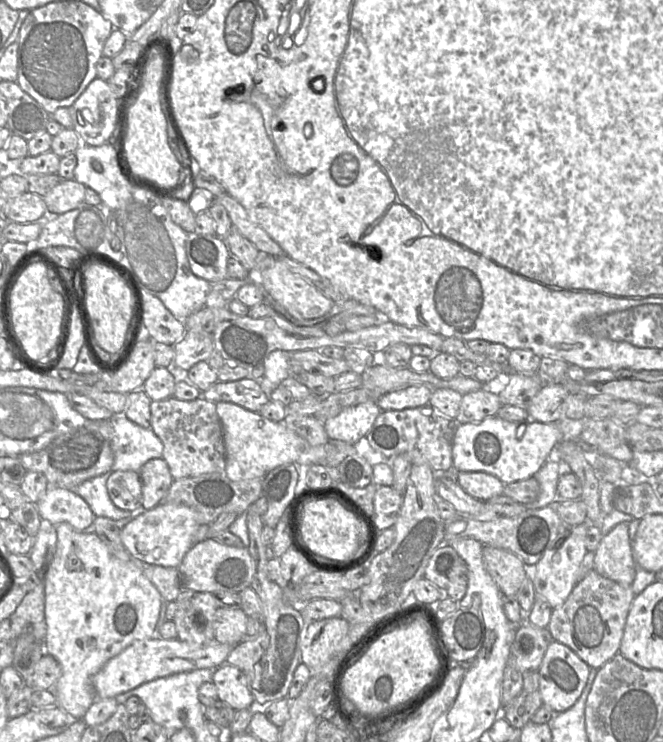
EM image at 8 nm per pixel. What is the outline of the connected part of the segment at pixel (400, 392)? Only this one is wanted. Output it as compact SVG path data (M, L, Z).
M411 385L387 392L376 402L381 411L417 408L429 403L432 391L426 385Z

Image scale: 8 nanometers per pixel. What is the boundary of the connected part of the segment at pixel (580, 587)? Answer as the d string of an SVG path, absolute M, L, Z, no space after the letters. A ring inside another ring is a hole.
M591 570L576 583L566 601L552 610L547 629L554 641L569 647L589 667L599 669L619 653L634 598L631 586L624 587Z

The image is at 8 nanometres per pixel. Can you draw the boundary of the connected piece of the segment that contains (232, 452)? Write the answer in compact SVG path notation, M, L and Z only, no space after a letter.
M230 402L216 403L225 446L225 475L232 481L263 478L274 468L284 464L338 466L349 455L361 455L370 465L389 462L380 452L374 450L366 437L356 444L330 440L325 445L312 446L304 438L285 426L283 422L273 422L259 412L249 411Z

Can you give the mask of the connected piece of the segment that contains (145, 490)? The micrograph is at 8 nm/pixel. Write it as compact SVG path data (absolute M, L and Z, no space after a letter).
M162 458L147 461L139 470L139 476L142 483L142 508L152 509L163 501L174 479Z

